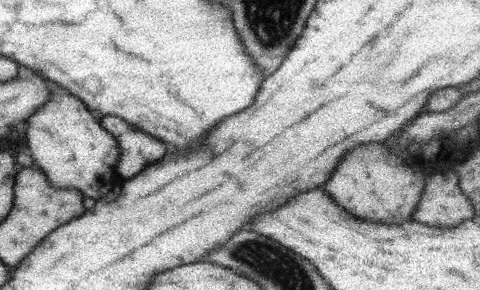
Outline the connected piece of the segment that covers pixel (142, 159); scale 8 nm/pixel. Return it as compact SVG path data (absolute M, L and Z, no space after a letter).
M102 116L99 123L116 140L120 153L115 172L121 178L135 176L151 162L159 160L167 150L163 142L116 116Z

